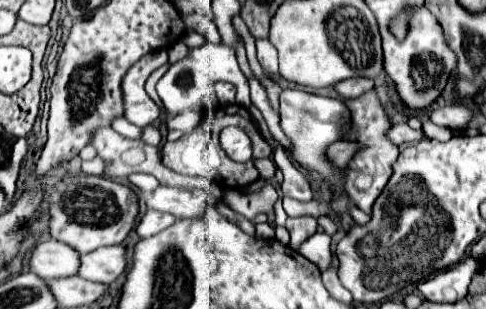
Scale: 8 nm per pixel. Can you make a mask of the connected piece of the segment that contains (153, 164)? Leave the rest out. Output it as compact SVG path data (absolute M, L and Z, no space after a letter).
M105 126L105 128L95 128L93 134L91 134L91 144L97 148L97 154L103 158L105 162L105 176L107 178L121 178L121 176L129 176L133 172L149 172L153 174L159 184L165 184L165 186L179 186L179 188L189 188L189 186L199 186L203 180L199 178L189 178L189 176L181 176L177 172L171 172L169 168L165 168L161 164L161 158L159 158L159 150L155 146L149 146L141 140L129 140L121 134L117 134L113 128Z

